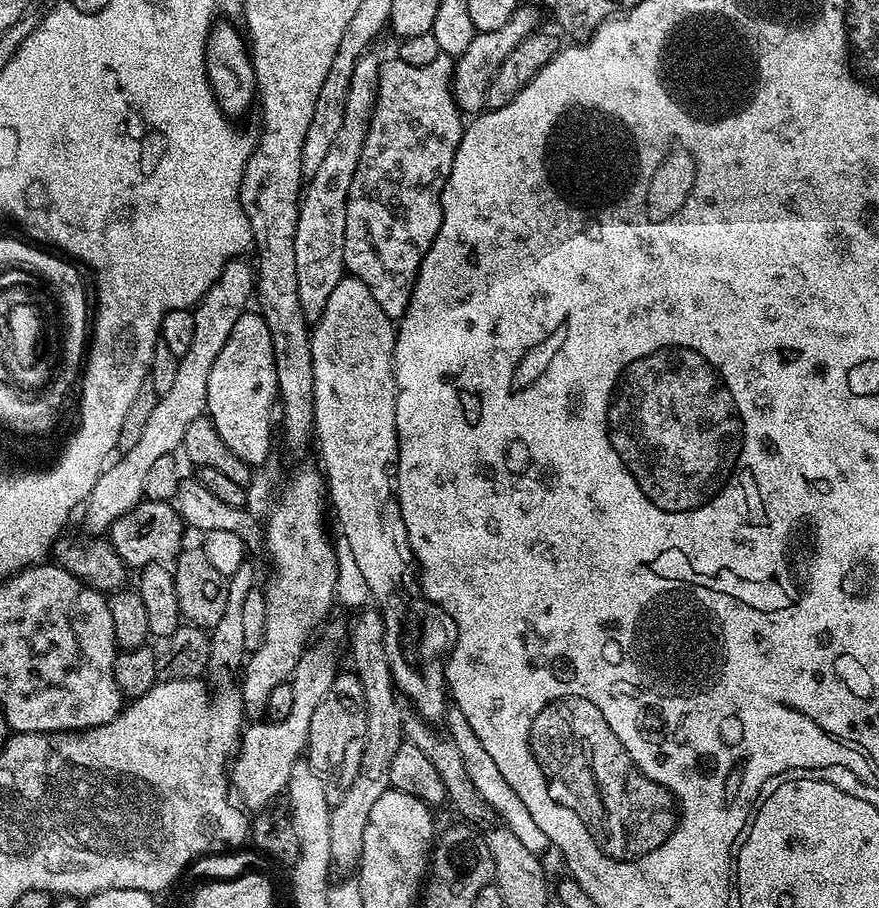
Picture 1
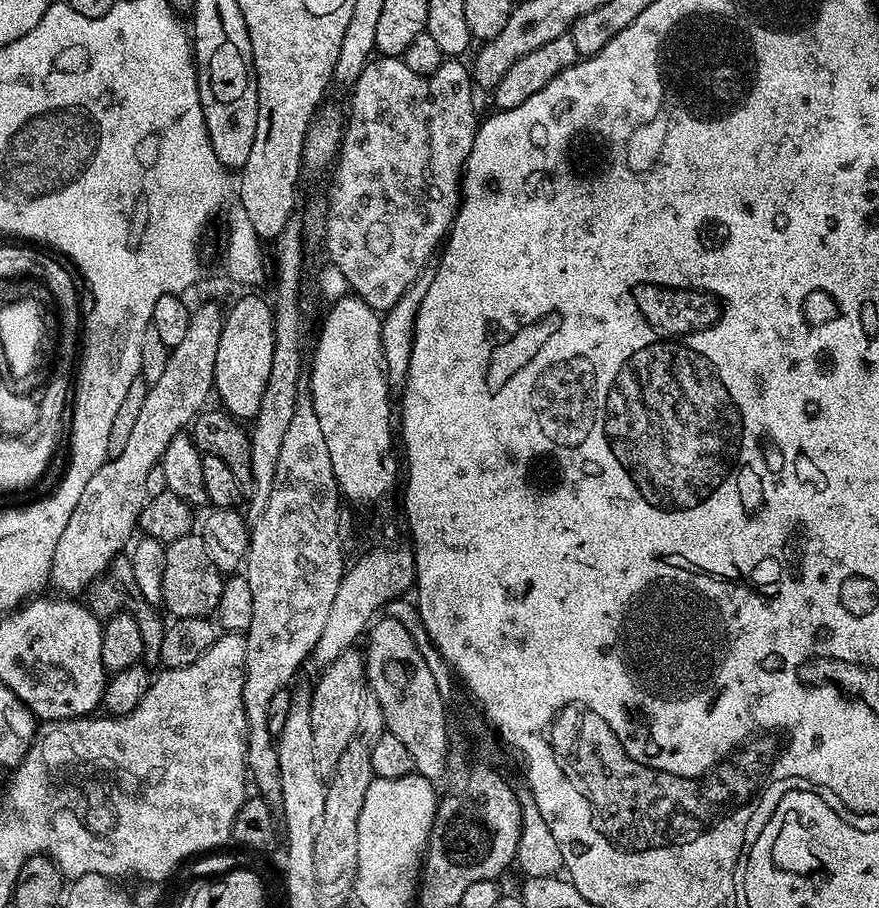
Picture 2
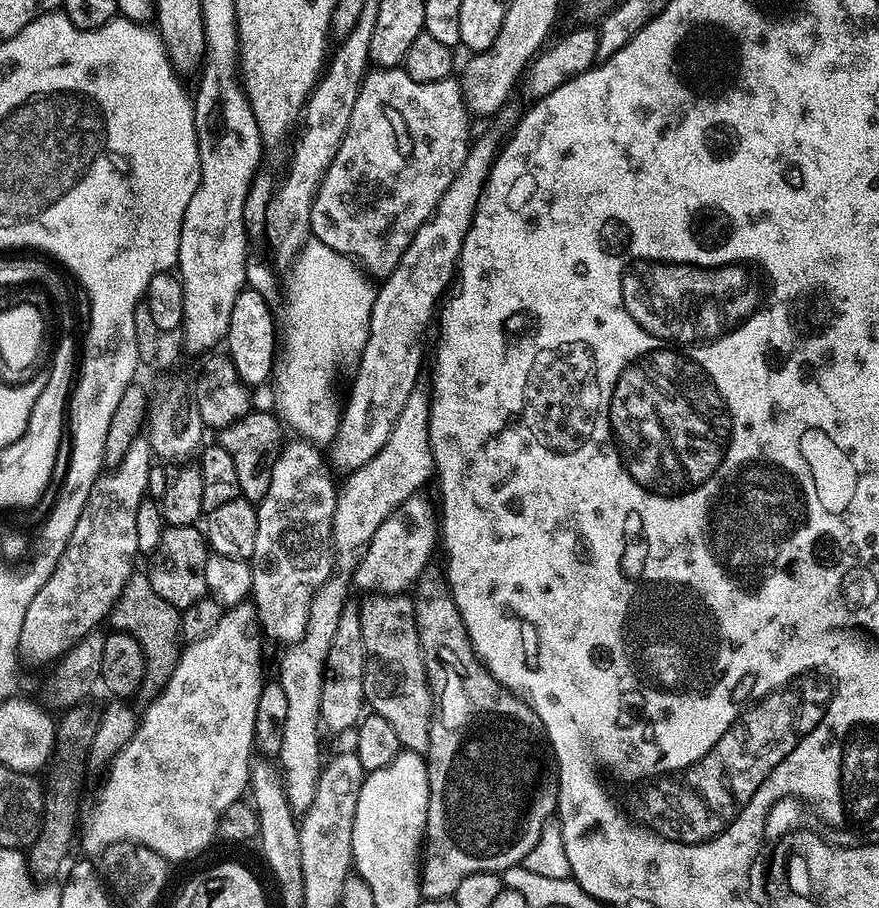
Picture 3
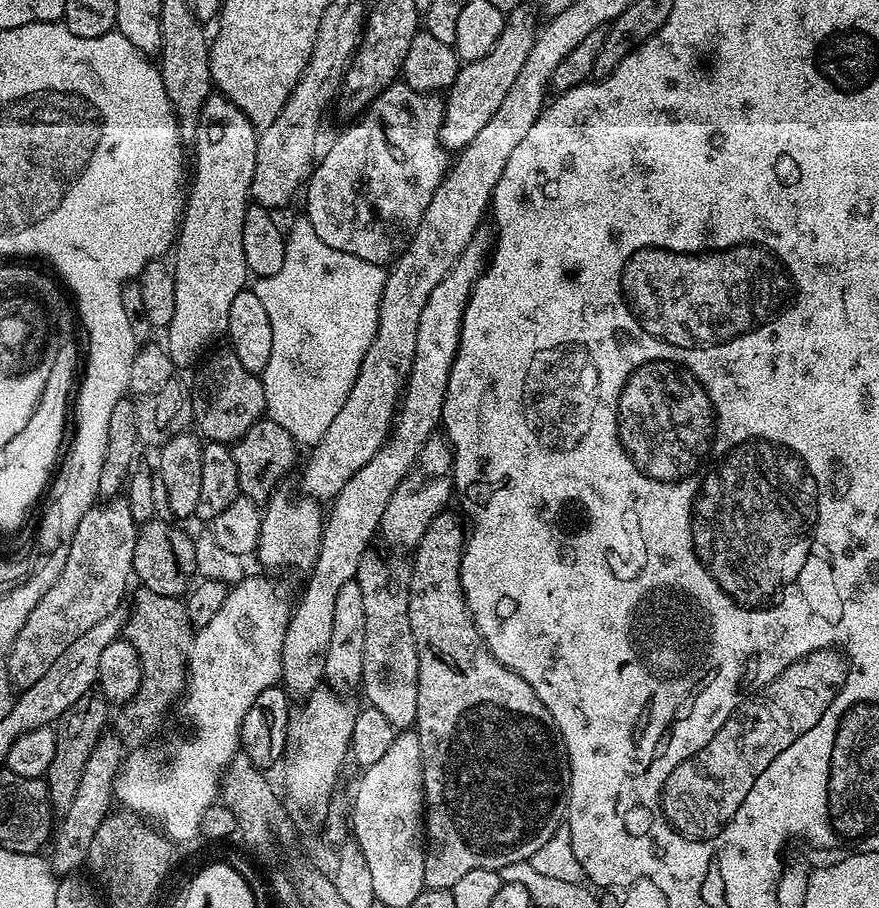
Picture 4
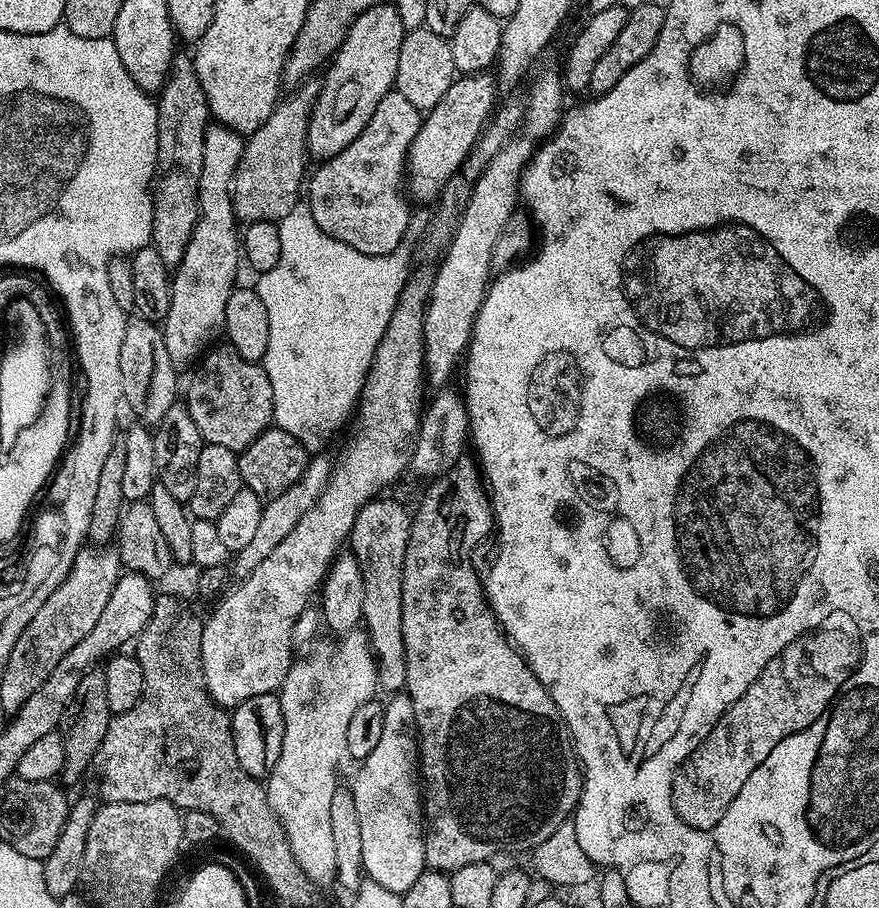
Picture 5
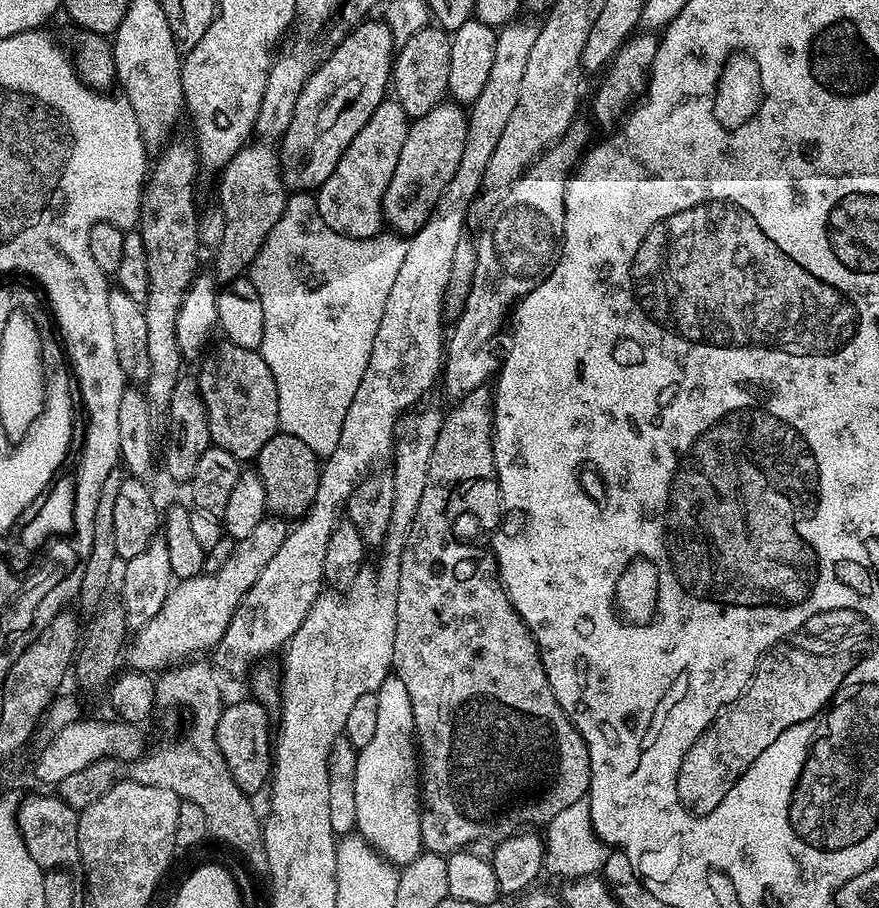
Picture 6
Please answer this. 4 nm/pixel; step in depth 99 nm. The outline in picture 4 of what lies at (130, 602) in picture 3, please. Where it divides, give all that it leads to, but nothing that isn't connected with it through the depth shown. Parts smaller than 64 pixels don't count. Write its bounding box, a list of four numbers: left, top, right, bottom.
[114,586,194,746]

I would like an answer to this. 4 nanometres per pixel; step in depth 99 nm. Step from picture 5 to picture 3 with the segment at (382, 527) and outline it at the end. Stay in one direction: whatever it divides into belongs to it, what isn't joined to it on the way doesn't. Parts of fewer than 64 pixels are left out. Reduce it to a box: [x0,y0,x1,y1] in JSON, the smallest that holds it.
[358,594,434,753]

